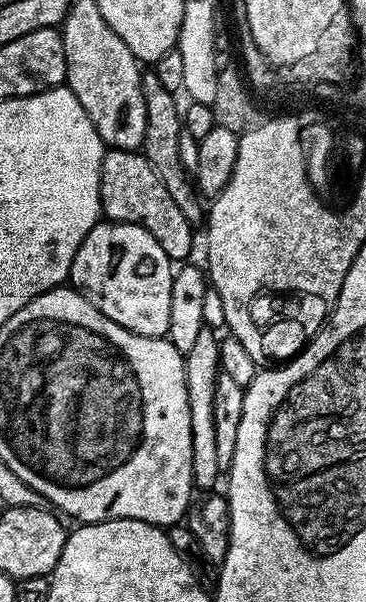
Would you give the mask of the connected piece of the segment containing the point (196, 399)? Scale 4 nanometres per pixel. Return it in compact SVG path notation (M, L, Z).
M204 327L197 335L197 343L193 343L193 351L183 358L185 379L187 380L187 398L189 399L189 427L193 439L193 475L194 488L214 490L215 480L221 477L217 463L217 435L213 423L213 399L215 398L215 380L220 375L219 341L212 330Z

